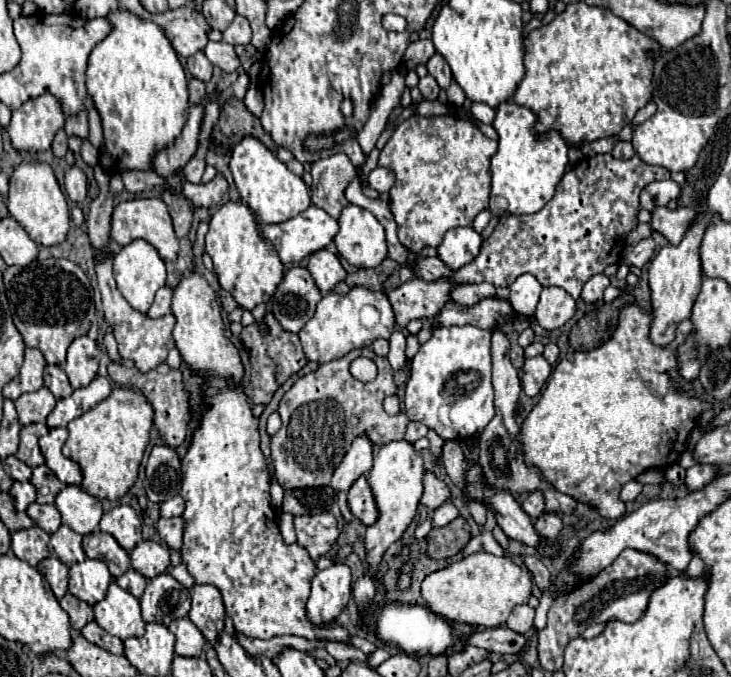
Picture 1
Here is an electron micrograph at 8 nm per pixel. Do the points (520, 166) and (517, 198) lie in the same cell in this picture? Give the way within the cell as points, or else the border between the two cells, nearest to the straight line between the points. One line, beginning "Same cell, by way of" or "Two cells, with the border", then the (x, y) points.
Same cell, by way of (519, 182)

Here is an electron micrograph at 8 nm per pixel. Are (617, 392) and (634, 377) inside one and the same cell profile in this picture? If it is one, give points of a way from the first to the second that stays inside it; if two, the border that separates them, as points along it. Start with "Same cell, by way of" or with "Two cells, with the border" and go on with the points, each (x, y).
Same cell, by way of (622, 377)

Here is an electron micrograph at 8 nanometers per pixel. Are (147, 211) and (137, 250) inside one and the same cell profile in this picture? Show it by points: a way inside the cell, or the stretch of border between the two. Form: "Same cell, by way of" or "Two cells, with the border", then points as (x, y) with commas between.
Two cells, with the border (123, 246), (129, 245), (136, 239), (143, 239), (156, 247), (160, 257), (165, 262)

